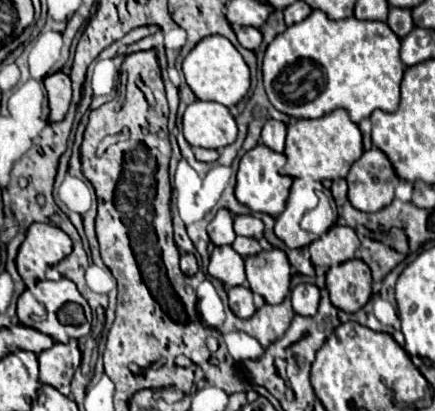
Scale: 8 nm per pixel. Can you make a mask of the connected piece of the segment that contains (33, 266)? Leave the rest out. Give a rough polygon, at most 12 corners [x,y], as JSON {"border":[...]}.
{"border":[[32,224],[16,266],[26,287],[72,252],[54,224]]}

